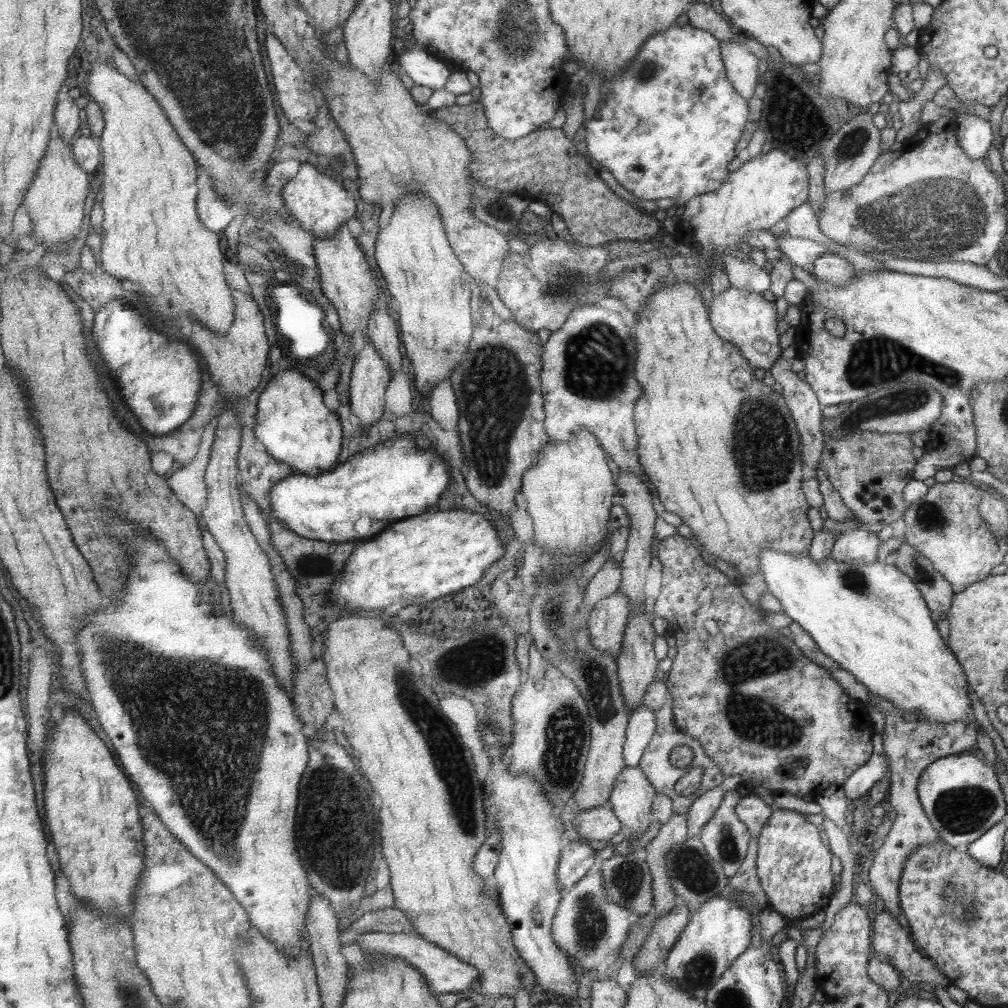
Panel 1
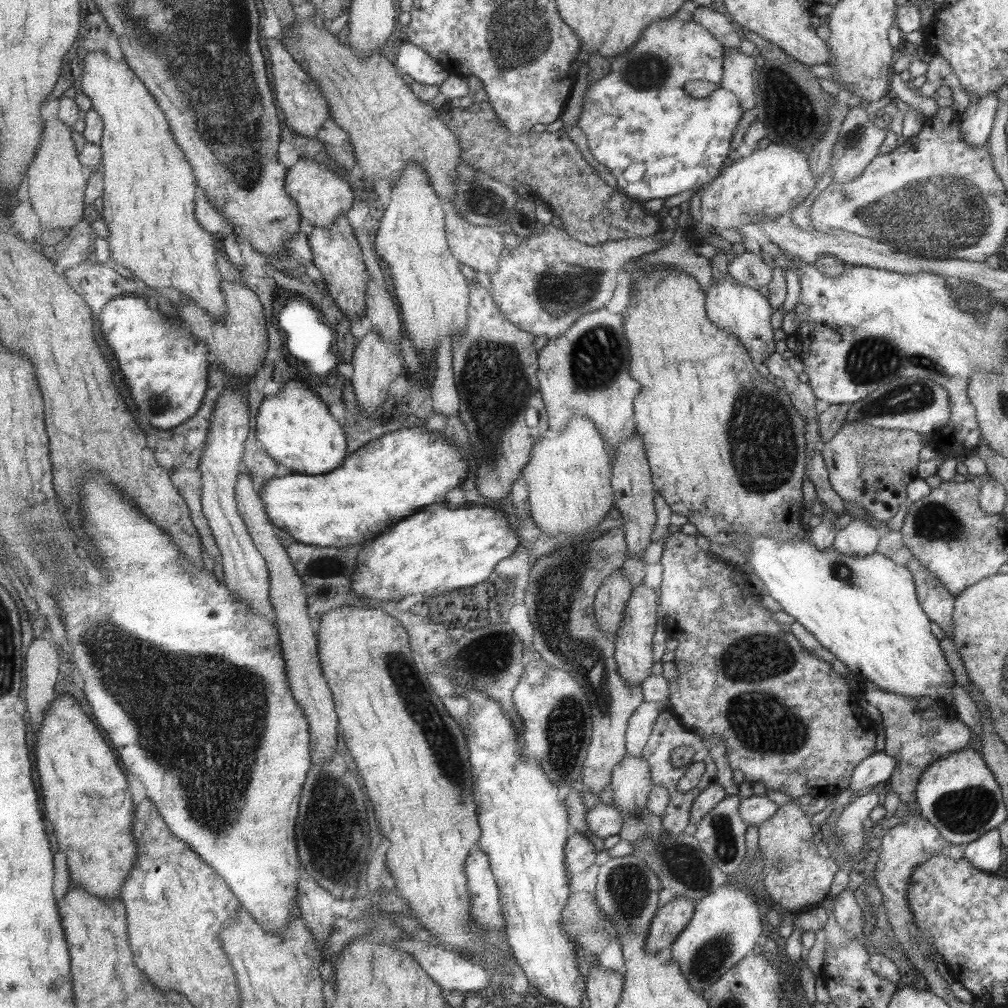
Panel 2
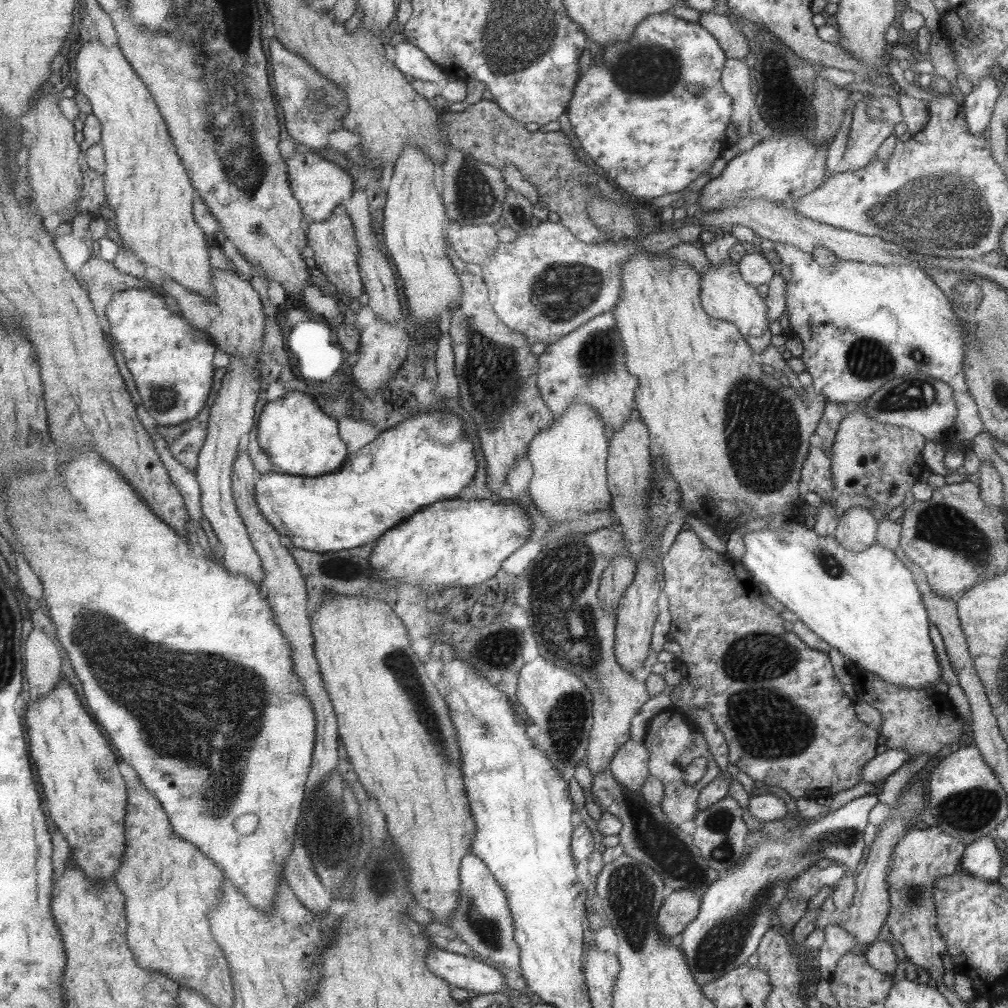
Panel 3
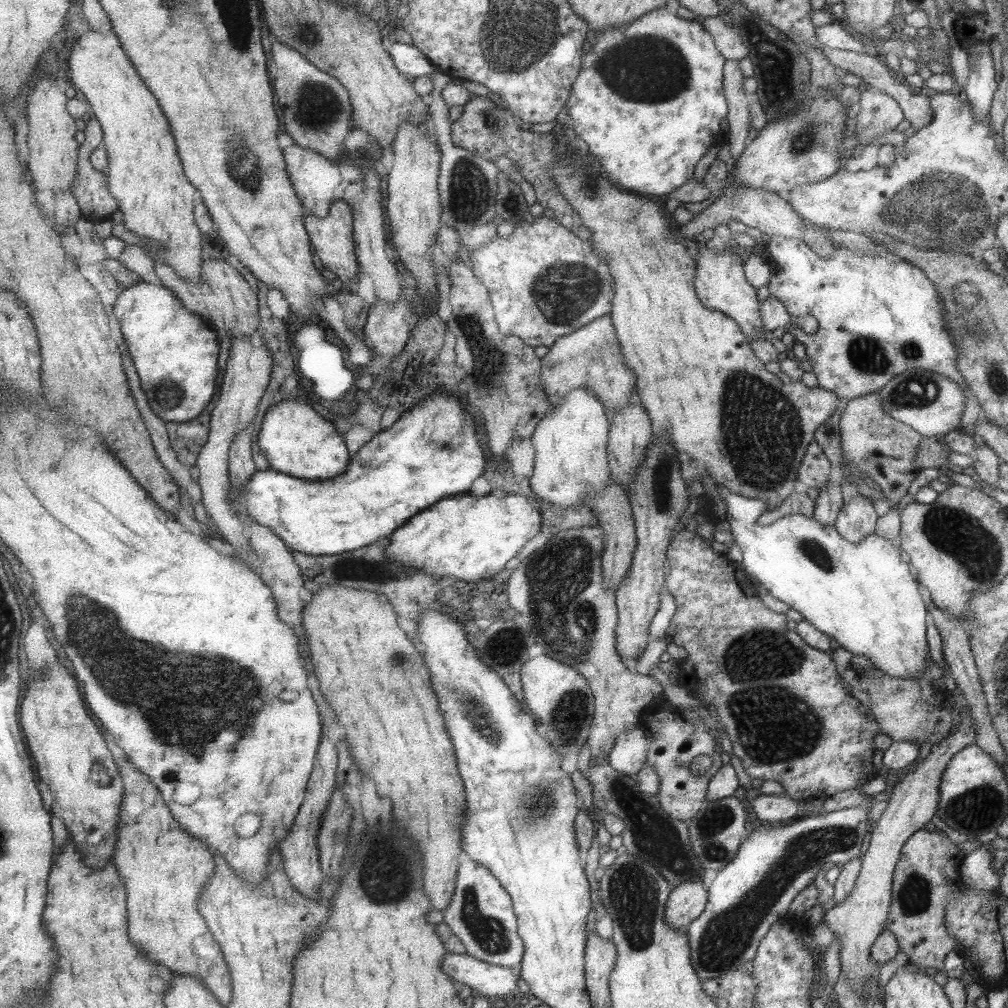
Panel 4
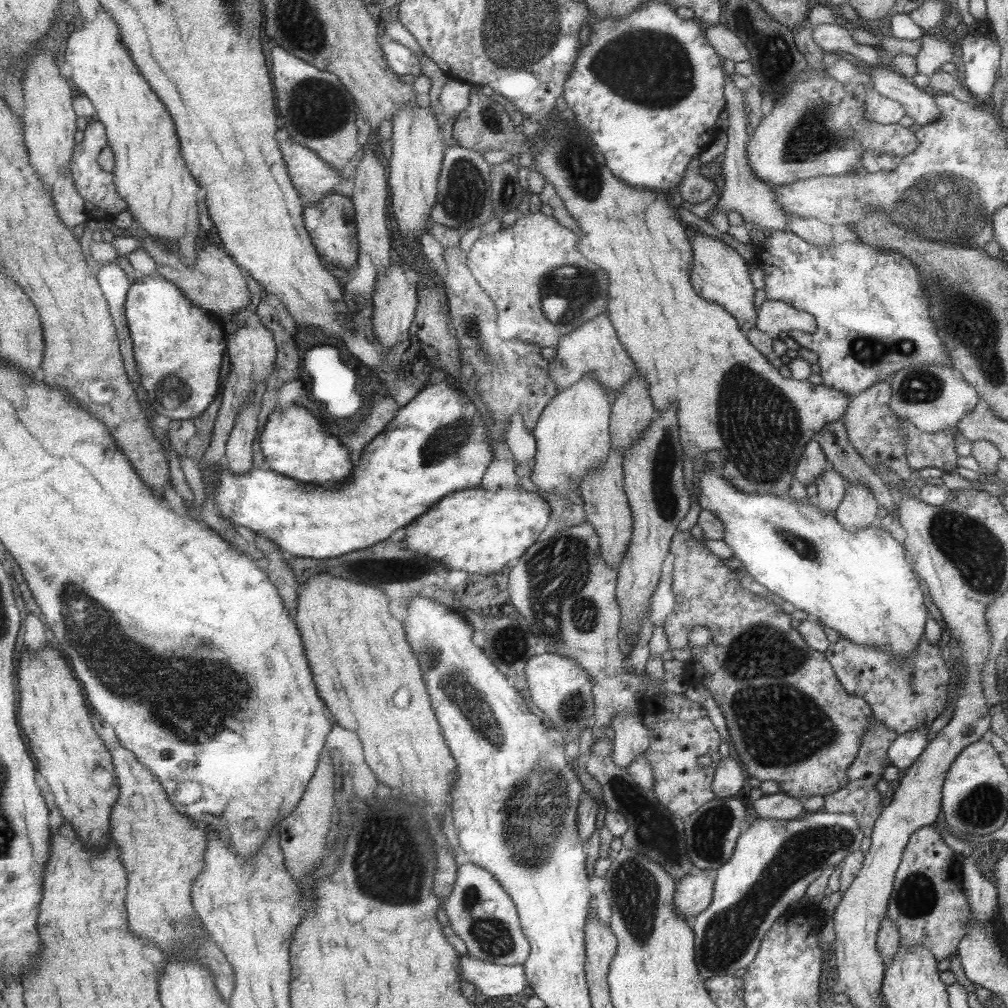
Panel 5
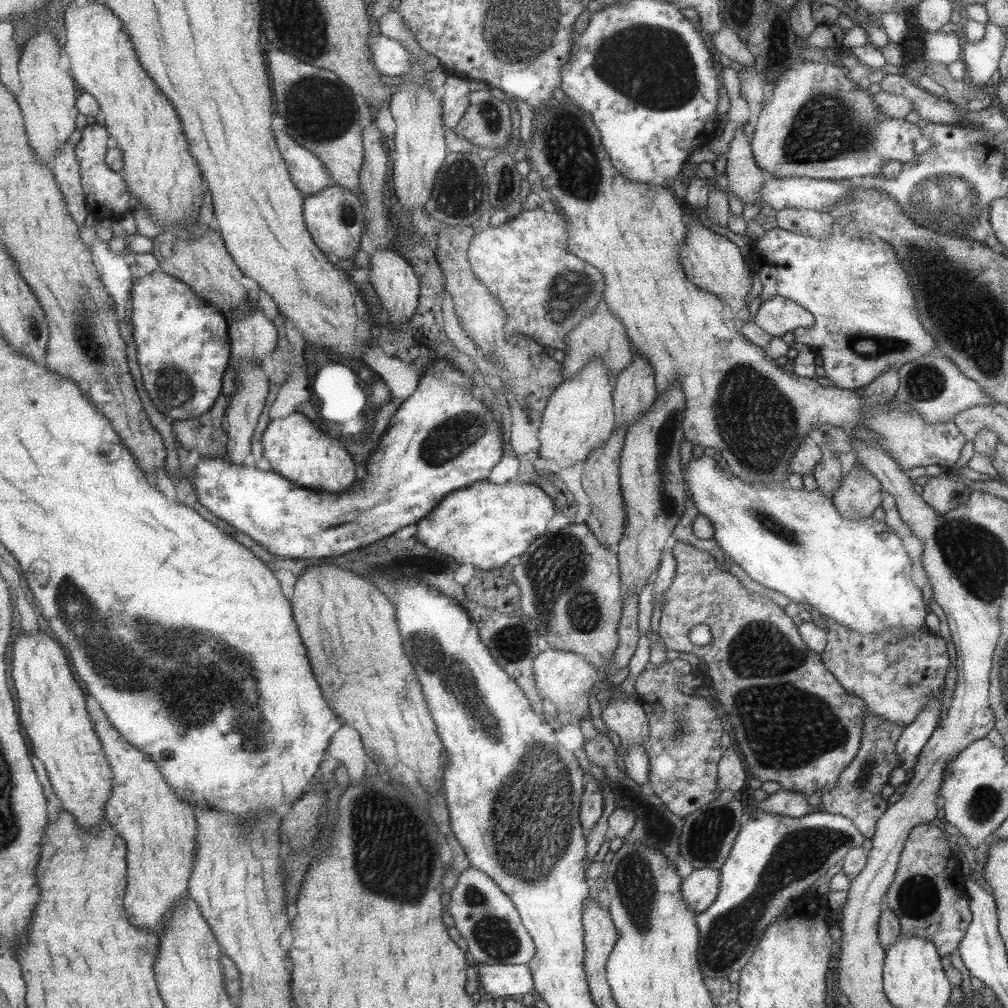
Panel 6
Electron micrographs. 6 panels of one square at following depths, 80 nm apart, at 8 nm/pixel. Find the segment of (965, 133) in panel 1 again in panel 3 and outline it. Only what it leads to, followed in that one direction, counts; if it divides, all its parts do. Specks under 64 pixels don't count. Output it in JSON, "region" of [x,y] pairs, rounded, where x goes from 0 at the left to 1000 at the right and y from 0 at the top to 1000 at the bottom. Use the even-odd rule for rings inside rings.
{"region":[[[980,73],[969,83],[965,83],[963,91],[956,95],[954,104],[963,132],[977,132],[983,114],[985,114],[985,106],[987,106],[990,92],[991,88],[987,86],[987,80]]]}

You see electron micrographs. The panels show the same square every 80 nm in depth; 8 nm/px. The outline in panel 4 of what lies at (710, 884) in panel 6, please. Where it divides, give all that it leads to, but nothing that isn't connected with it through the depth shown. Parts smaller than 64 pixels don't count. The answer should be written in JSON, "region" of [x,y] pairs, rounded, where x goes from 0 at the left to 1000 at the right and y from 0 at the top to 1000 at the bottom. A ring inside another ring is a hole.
{"region":[[[695,873],[674,877],[667,881],[659,897],[660,918],[681,926],[682,919],[697,905],[699,896],[700,881]]]}

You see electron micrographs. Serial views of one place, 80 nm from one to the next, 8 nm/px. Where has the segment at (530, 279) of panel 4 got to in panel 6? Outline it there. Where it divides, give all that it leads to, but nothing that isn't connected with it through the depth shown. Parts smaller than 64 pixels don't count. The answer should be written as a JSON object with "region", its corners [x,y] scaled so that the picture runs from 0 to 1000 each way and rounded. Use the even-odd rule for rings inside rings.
{"region":[[[537,206],[518,208],[513,214],[495,224],[483,225],[469,236],[464,255],[470,271],[493,296],[497,307],[501,308],[501,335],[519,332],[533,341],[559,347],[561,333],[572,325],[580,314],[588,313],[596,301],[600,302],[598,271],[564,250],[562,240],[563,230],[561,218],[551,209],[543,211]]]}

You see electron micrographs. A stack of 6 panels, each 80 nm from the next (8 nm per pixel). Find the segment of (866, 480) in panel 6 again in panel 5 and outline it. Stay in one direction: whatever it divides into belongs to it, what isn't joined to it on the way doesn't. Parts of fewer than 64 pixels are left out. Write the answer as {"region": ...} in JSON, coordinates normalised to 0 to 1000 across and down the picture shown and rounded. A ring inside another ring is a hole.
{"region":[[[840,479],[839,487],[831,503],[827,506],[829,516],[835,521],[836,524],[841,525],[842,528],[849,528],[855,524],[860,524],[870,518],[868,508],[870,508],[872,500],[865,491],[864,485],[860,480],[843,480]]]}

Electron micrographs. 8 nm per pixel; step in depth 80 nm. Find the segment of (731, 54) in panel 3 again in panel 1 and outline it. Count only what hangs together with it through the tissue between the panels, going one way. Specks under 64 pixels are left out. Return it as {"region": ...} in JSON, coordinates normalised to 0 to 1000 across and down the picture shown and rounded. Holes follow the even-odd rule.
{"region":[[[688,2],[680,13],[680,16],[682,16],[684,25],[706,33],[711,40],[725,41],[725,23],[716,14],[707,11],[704,4]]]}

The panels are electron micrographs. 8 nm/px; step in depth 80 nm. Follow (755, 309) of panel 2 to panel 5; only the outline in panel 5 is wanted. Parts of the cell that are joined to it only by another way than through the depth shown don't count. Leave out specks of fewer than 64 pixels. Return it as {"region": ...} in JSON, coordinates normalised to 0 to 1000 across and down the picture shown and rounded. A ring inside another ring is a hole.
{"region":[[[687,228],[685,237],[688,245],[687,285],[699,296],[699,299],[719,306],[719,310],[725,311],[730,315],[731,321],[739,325],[740,329],[745,328],[745,325],[750,324],[747,284],[737,256],[731,254],[723,243],[715,242],[713,237],[703,235],[693,228]]]}

